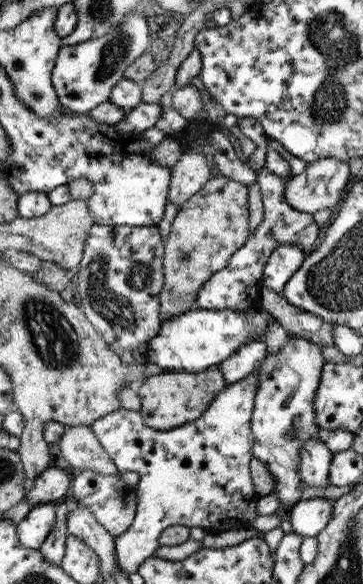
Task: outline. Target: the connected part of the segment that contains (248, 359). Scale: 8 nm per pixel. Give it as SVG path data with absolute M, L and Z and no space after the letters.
M251 341L231 354L229 359L220 363L224 378L228 384L237 383L260 367L260 363L267 357L265 342Z

